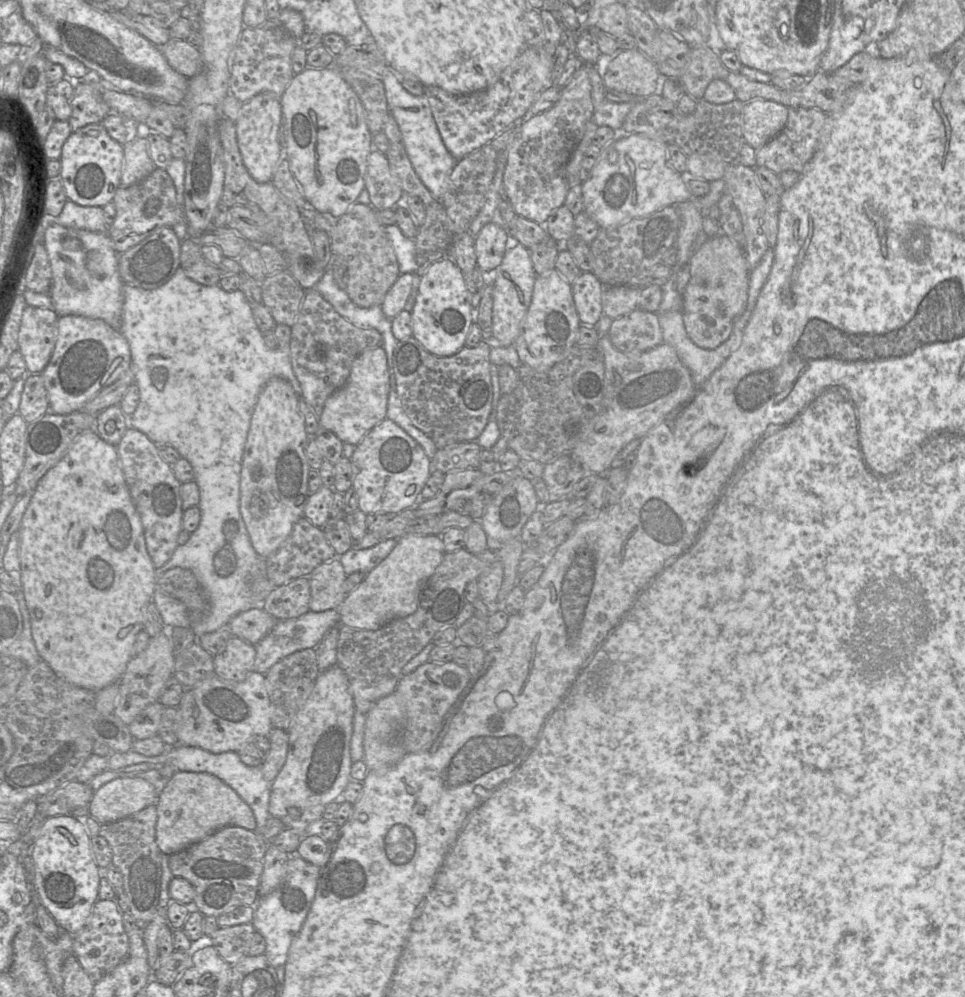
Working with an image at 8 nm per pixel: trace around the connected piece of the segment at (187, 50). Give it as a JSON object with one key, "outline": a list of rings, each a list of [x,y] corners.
{"outline":[[[171,38],[161,46],[161,52],[169,65],[187,79],[193,78],[202,70],[203,60],[200,50],[186,40]]]}

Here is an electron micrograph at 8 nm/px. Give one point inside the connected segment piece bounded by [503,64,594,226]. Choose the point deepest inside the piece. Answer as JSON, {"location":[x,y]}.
{"location":[534,181]}

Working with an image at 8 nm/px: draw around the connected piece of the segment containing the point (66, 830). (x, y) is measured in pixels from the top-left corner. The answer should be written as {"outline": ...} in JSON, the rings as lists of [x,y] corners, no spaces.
{"outline":[[[72,815],[47,818],[34,843],[32,851],[34,884],[41,903],[63,932],[79,933],[86,924],[98,900],[102,870],[95,862],[91,838],[84,824]]]}

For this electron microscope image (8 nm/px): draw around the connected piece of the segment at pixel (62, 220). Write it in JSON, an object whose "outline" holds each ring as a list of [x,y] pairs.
{"outline":[[[67,200],[56,224],[64,227],[85,229],[92,232],[107,233],[103,207],[80,206]]]}

